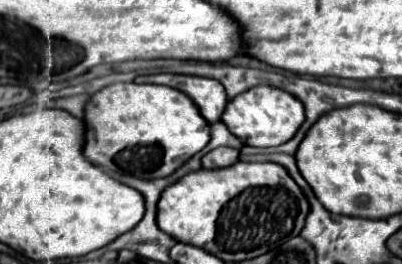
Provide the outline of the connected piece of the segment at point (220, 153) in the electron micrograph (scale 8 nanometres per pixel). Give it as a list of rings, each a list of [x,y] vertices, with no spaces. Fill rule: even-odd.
[[[215,148],[203,156],[203,168],[227,168],[239,160],[239,150],[235,148]]]

